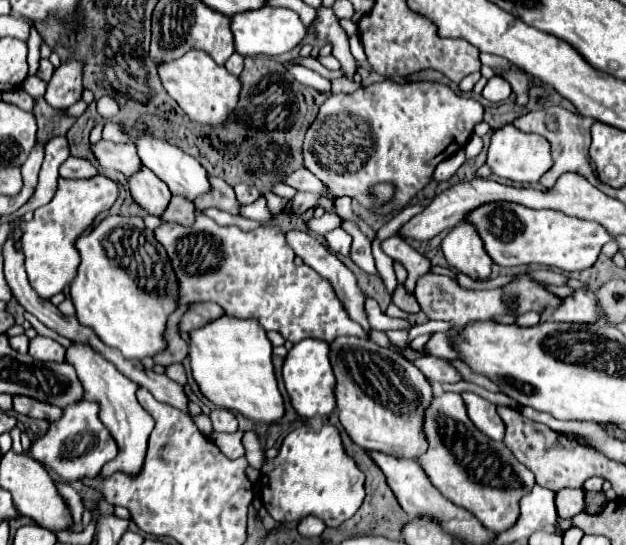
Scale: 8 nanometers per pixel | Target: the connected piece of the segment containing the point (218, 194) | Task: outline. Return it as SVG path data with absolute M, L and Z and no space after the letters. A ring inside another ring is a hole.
M210 178L210 186L212 190L208 194L202 194L200 198L194 200L194 206L196 210L204 210L204 208L220 208L220 210L226 210L230 214L238 214L238 202L236 202L236 196L234 196L234 188L228 186L222 178Z

